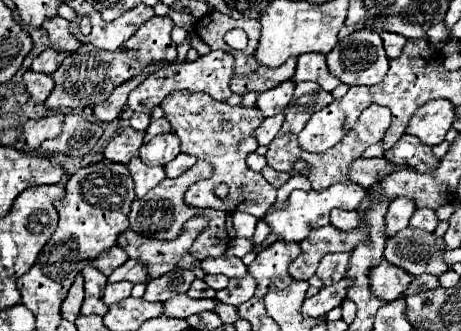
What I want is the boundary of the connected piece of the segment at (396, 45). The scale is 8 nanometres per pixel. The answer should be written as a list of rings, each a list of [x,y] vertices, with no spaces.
[[[382,32],[380,36],[382,36],[382,40],[384,40],[384,46],[386,46],[386,52],[388,52],[390,58],[398,58],[398,56],[402,54],[406,42],[408,42],[404,36],[400,36],[400,34],[396,34],[396,32],[392,32],[392,34],[390,34],[390,32]]]

